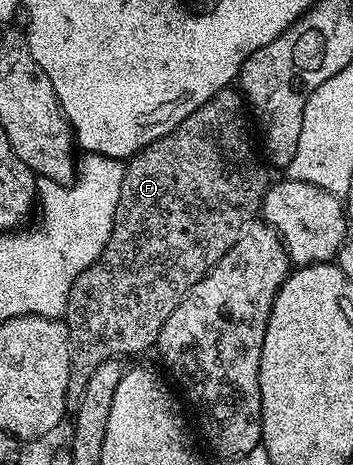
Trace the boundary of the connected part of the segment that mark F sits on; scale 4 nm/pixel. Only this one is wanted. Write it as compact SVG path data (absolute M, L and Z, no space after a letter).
M235 87L223 88L214 98L210 98L194 114L190 114L183 120L177 128L172 129L170 134L158 138L153 144L147 144L141 152L136 153L127 161L124 177L122 178L122 190L118 198L118 210L114 214L114 226L110 230L110 238L102 250L102 254L78 278L74 278L74 286L70 286L70 298L68 299L68 310L66 313L66 323L68 325L68 345L70 346L70 378L68 379L68 399L72 402L79 402L82 394L86 390L86 382L90 382L90 374L102 366L102 362L107 360L120 360L124 356L132 356L135 352L144 352L148 347L155 345L160 338L162 326L166 326L166 318L174 314L174 310L182 302L182 298L200 280L203 280L212 267L215 266L238 242L242 230L246 225L253 223L252 216L261 211L264 203L264 194L270 187L268 180L269 169L258 151L257 145L252 145L254 136L248 133L248 122L250 116L246 111L246 101L243 95Z

